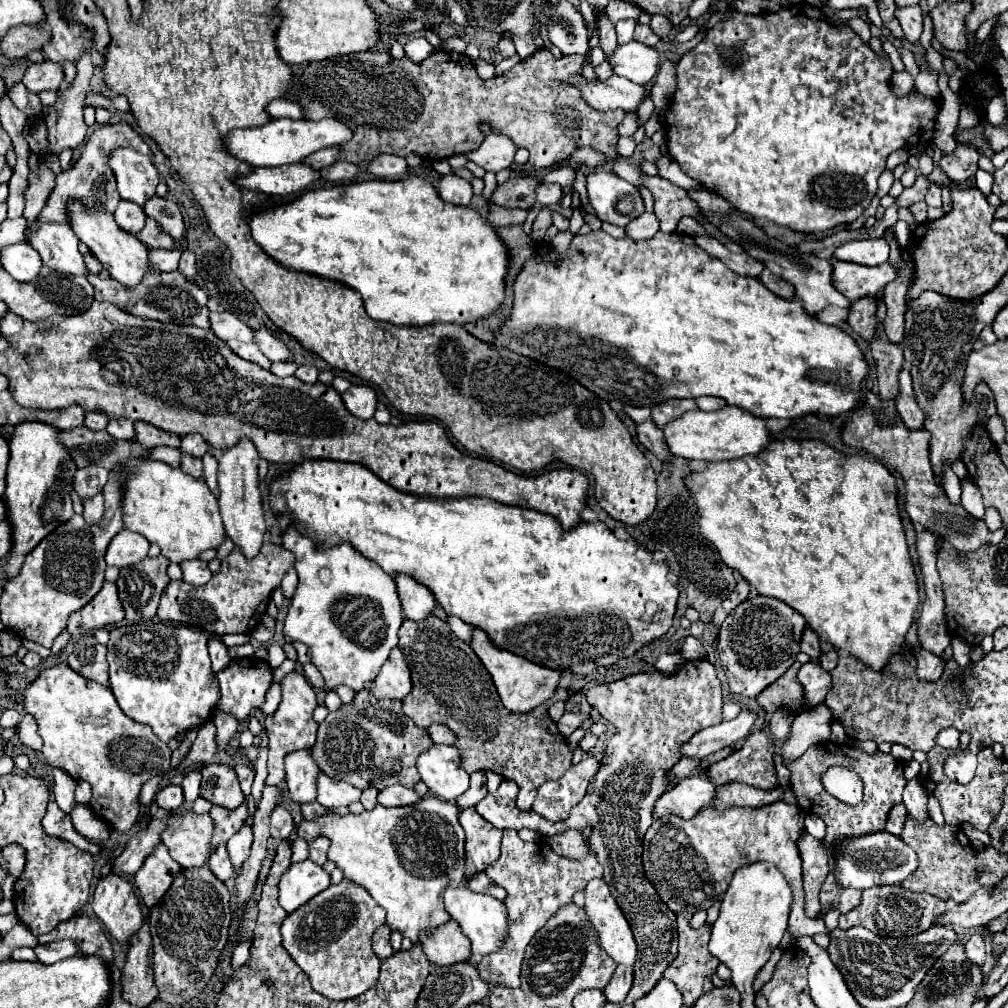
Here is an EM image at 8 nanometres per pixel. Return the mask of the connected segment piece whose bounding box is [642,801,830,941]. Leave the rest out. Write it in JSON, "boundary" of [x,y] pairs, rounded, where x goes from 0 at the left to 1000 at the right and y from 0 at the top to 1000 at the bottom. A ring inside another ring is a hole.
{"boundary":[[[770,795],[750,803],[724,801],[716,807],[710,807],[700,801],[694,803],[687,813],[649,813],[637,834],[637,856],[643,874],[649,878],[651,886],[663,898],[663,902],[667,902],[669,906],[688,906],[692,902],[702,902],[716,892],[730,862],[750,854],[764,854],[776,864],[786,882],[782,918],[784,926],[788,928],[788,934],[792,934],[798,928],[823,926],[814,910],[802,912],[796,906],[796,854],[790,838],[796,826],[798,809],[794,801],[780,795]]]}

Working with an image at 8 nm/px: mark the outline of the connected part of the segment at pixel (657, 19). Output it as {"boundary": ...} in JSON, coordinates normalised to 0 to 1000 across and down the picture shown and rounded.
{"boundary":[[[647,15],[647,19],[645,19],[643,25],[655,37],[663,37],[663,33],[667,29],[667,23],[663,23],[663,19],[659,15]]]}

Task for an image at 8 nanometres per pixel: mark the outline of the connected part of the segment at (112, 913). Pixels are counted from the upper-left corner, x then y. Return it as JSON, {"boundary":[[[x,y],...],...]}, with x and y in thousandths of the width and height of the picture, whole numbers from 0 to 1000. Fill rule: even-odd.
{"boundary":[[[113,866],[97,874],[91,890],[91,902],[103,916],[105,924],[117,936],[125,938],[129,936],[131,928],[139,924],[143,914],[141,898],[131,876]]]}

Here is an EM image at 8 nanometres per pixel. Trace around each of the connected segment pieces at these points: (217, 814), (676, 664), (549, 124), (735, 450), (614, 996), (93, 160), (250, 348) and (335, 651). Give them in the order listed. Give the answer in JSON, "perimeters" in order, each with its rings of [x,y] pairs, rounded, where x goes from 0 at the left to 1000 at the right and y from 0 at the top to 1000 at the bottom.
{"perimeters":[[[[242,797],[232,805],[226,805],[222,801],[210,801],[208,811],[214,816],[214,826],[210,826],[210,840],[214,840],[218,834],[224,836],[240,820],[246,811],[246,805]]],[[[662,648],[654,653],[654,659],[650,659],[650,663],[657,668],[668,669],[675,663],[675,658],[679,658],[677,650],[669,651]]],[[[534,49],[528,57],[516,61],[500,74],[488,78],[476,78],[468,61],[462,55],[446,53],[446,51],[431,51],[419,63],[411,63],[405,57],[391,59],[387,53],[377,51],[361,51],[353,55],[335,55],[333,59],[323,59],[321,63],[306,63],[294,78],[294,86],[298,86],[298,96],[294,98],[302,108],[304,118],[321,118],[331,116],[349,126],[349,138],[337,144],[335,160],[345,162],[365,162],[379,152],[389,152],[397,156],[405,156],[413,152],[419,158],[440,158],[446,154],[458,154],[470,150],[478,144],[480,132],[476,130],[478,122],[484,122],[490,132],[504,134],[514,146],[524,148],[526,158],[520,164],[508,164],[510,171],[528,172],[544,168],[550,160],[563,156],[571,146],[583,144],[597,150],[605,160],[613,158],[611,126],[619,118],[619,110],[601,110],[595,112],[579,102],[575,90],[569,86],[558,86],[552,78],[562,78],[563,74],[577,70],[579,57],[563,55],[558,59],[550,59],[544,49]]],[[[720,402],[712,408],[681,408],[663,424],[657,424],[659,436],[663,441],[663,447],[669,453],[677,455],[696,455],[696,457],[720,457],[720,455],[732,455],[738,451],[750,451],[754,449],[762,438],[764,430],[754,414],[744,412],[742,408],[736,408],[734,404]]],[[[611,959],[605,975],[601,977],[601,991],[603,993],[619,993],[627,979],[627,959]]],[[[119,120],[119,122],[109,122],[109,124],[103,124],[99,128],[95,128],[89,138],[85,140],[83,144],[83,150],[79,154],[79,158],[71,164],[69,170],[62,170],[56,178],[56,186],[54,189],[50,191],[48,195],[48,201],[44,203],[42,211],[38,213],[40,217],[46,217],[46,219],[62,219],[62,221],[67,221],[67,213],[65,213],[65,201],[69,197],[81,197],[85,199],[89,205],[99,205],[99,207],[105,207],[109,211],[113,211],[115,203],[119,201],[119,193],[115,189],[115,178],[111,174],[111,168],[107,166],[107,152],[113,148],[113,146],[131,146],[143,154],[151,154],[149,152],[149,146],[147,142],[137,134],[135,128],[131,128],[127,122]]],[[[226,338],[224,342],[226,342],[236,354],[240,354],[240,356],[244,356],[244,358],[248,358],[248,360],[254,360],[254,362],[260,364],[260,366],[268,366],[268,362],[270,362],[262,352],[258,352],[258,346],[256,346],[252,340]]],[[[286,521],[280,527],[280,543],[292,549],[292,564],[296,568],[296,582],[288,594],[282,614],[282,630],[292,636],[300,636],[306,642],[308,656],[321,672],[325,684],[345,680],[351,686],[359,686],[363,678],[373,672],[385,654],[385,648],[395,640],[395,624],[401,612],[389,570],[381,568],[367,555],[361,555],[349,541],[337,539],[327,545],[315,545],[306,533],[298,531],[292,521]]]]}

